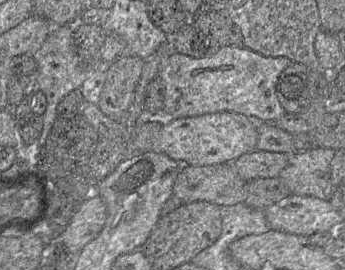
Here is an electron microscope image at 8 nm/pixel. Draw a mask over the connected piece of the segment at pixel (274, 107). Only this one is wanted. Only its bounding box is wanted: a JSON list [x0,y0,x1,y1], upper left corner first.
[159,45,292,123]

